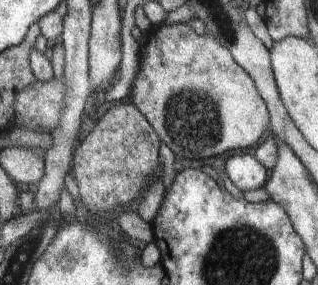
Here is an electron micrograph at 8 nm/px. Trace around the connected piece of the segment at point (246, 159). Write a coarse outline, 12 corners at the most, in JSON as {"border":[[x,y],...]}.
{"border":[[250,154],[229,157],[228,180],[244,192],[262,188],[266,169]]}

